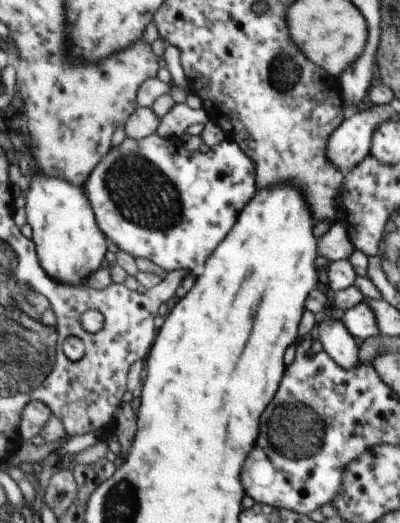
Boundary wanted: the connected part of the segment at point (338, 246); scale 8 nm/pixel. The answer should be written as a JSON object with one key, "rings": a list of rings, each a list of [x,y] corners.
{"rings":[[[333,222],[325,236],[319,238],[319,254],[327,262],[348,259],[353,252],[354,246],[341,222]]]}

